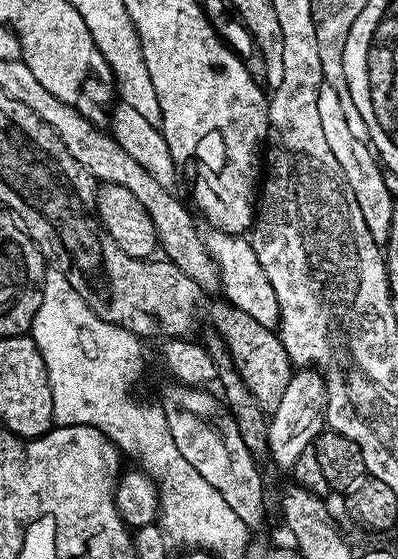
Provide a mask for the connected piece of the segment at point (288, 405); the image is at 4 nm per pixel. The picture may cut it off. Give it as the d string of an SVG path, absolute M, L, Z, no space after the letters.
M315 369L297 370L290 385L286 385L286 393L282 393L282 401L278 401L278 409L271 412L268 423L267 454L272 455L278 466L291 469L298 457L315 444L321 431L325 430L327 410L328 390L323 374Z

